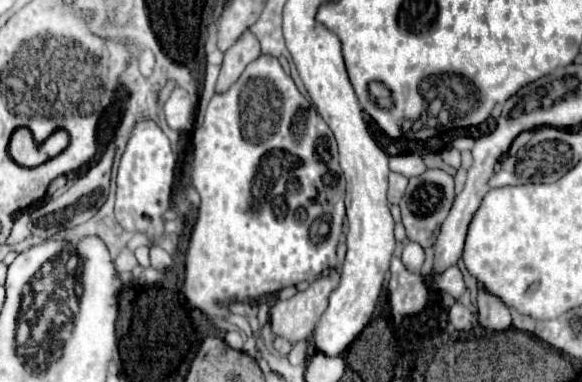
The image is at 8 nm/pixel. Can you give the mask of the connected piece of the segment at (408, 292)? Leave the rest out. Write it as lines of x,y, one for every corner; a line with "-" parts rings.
394,257
390,265
390,315
416,315
428,303
428,285
420,273
410,273
404,263

